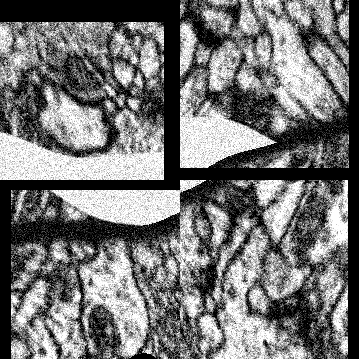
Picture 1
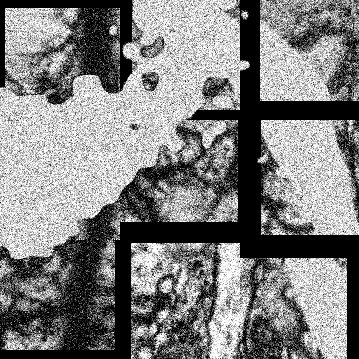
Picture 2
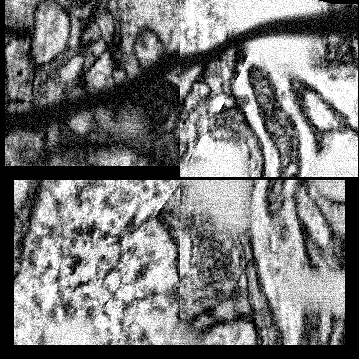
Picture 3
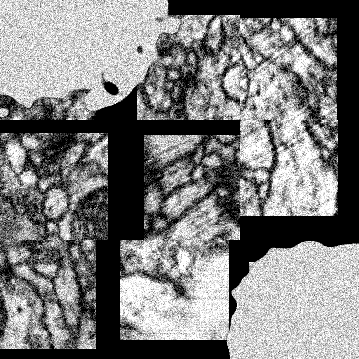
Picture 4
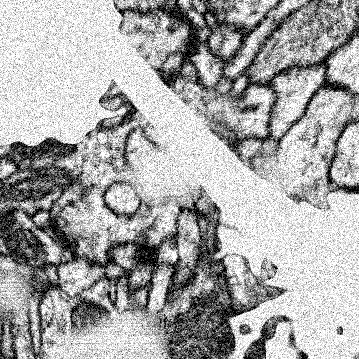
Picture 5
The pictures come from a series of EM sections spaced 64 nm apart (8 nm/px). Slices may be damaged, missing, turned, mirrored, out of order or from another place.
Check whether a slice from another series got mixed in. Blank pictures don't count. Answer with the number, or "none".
3

